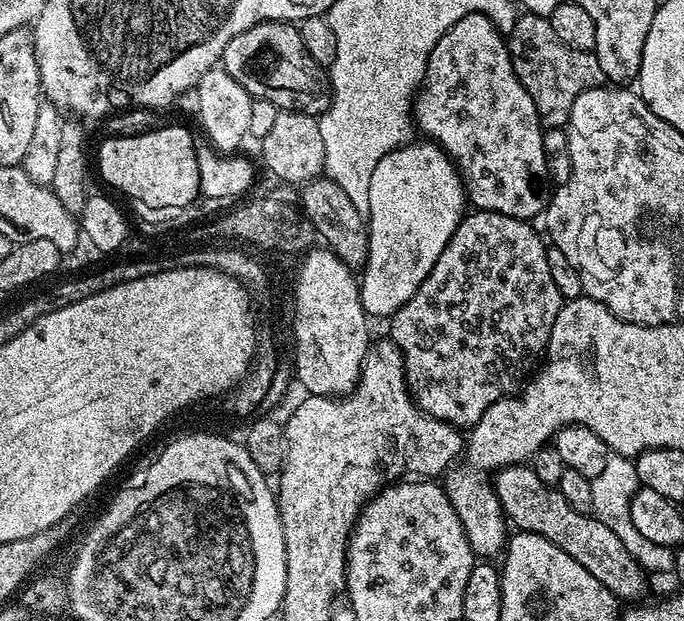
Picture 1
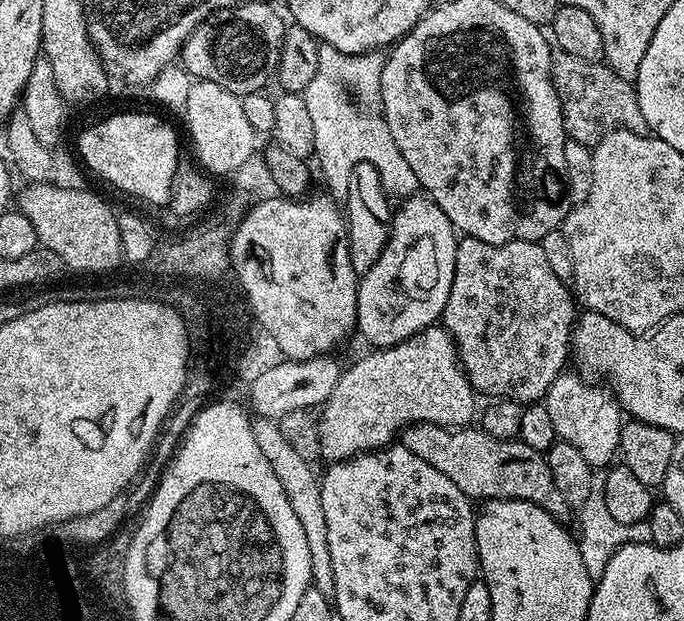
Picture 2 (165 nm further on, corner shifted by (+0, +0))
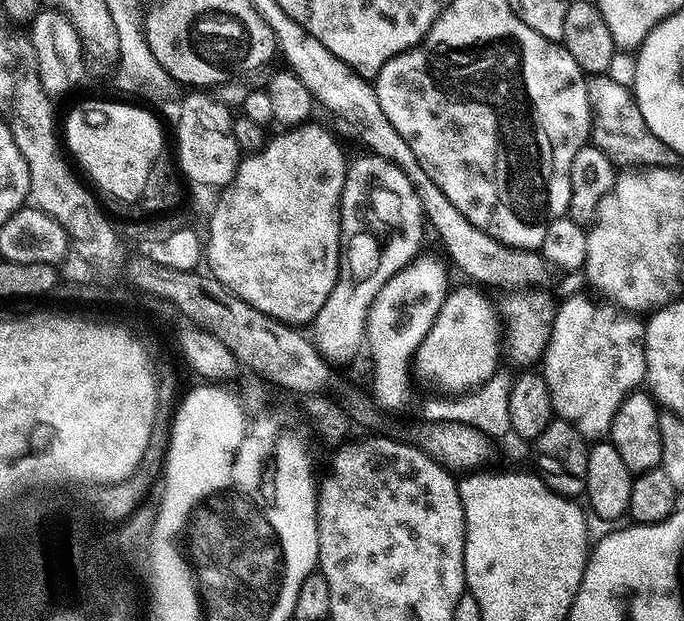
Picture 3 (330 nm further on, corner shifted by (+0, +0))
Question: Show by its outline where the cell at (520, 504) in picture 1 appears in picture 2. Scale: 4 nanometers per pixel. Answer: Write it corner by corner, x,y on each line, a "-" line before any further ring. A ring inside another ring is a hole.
413,424
400,433
398,440
410,454
418,454
434,470
442,470
473,502
521,500
540,506
561,522
567,521
570,515
568,503
554,482
554,474
550,474
545,453
530,450
518,438
499,440
480,426
443,428
437,424

